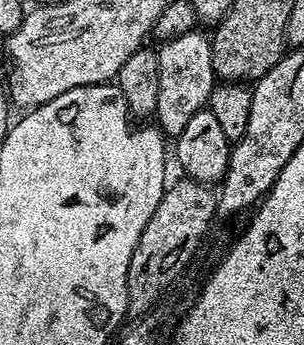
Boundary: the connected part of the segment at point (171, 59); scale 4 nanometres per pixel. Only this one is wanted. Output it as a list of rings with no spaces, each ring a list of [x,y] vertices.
[[[195,29],[180,37],[171,37],[157,48],[160,61],[160,101],[156,101],[156,123],[167,136],[176,137],[188,125],[192,113],[203,110],[216,86],[212,69],[210,40]]]

